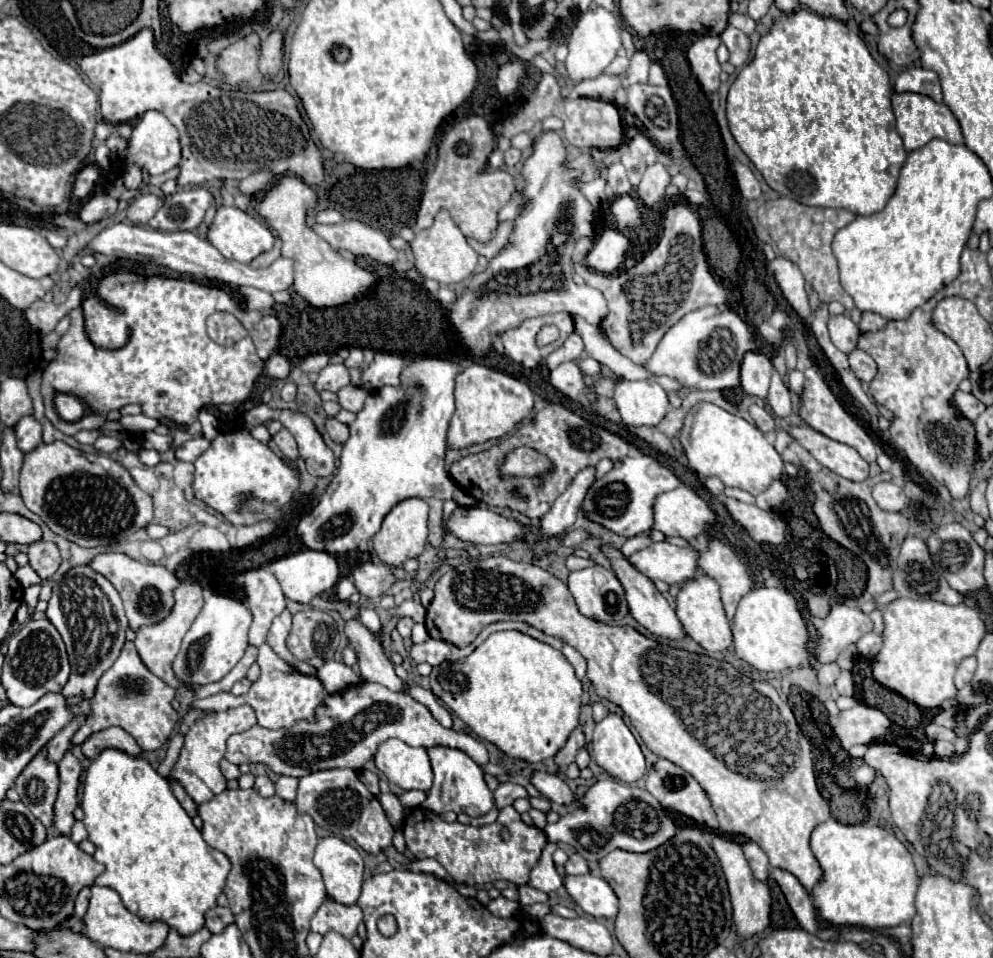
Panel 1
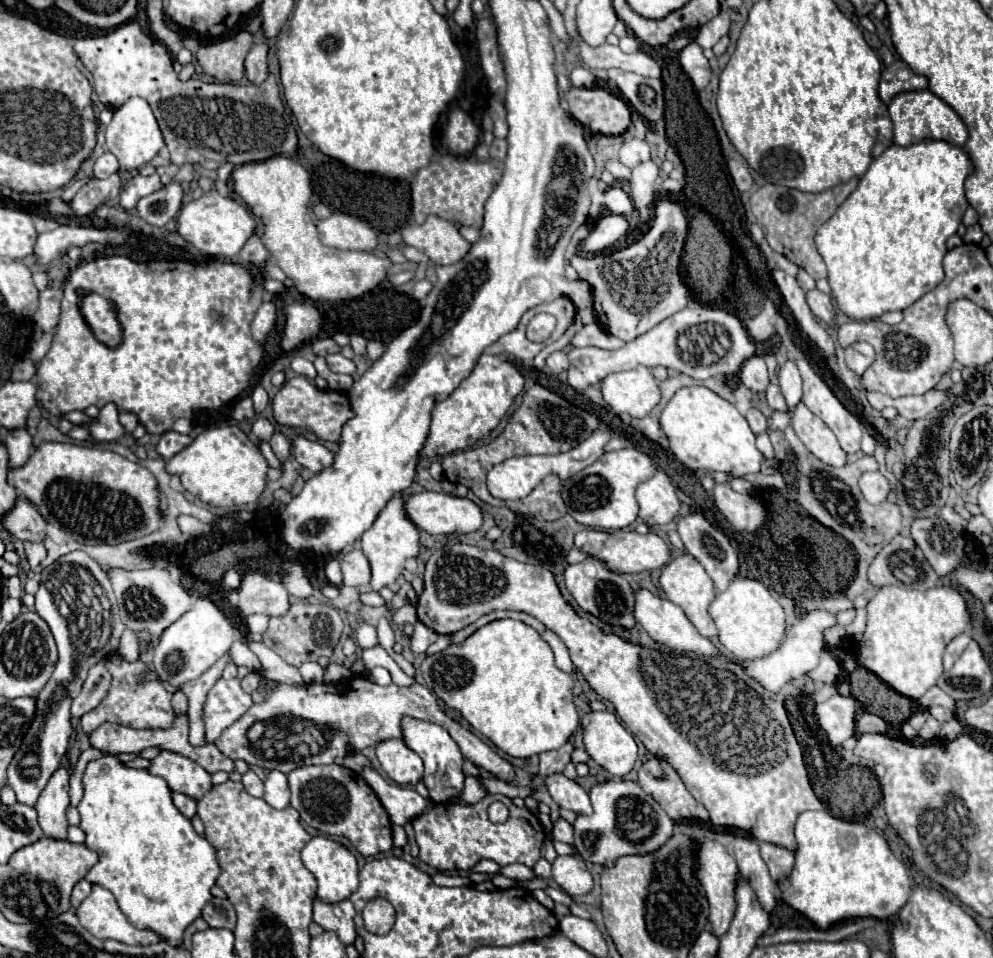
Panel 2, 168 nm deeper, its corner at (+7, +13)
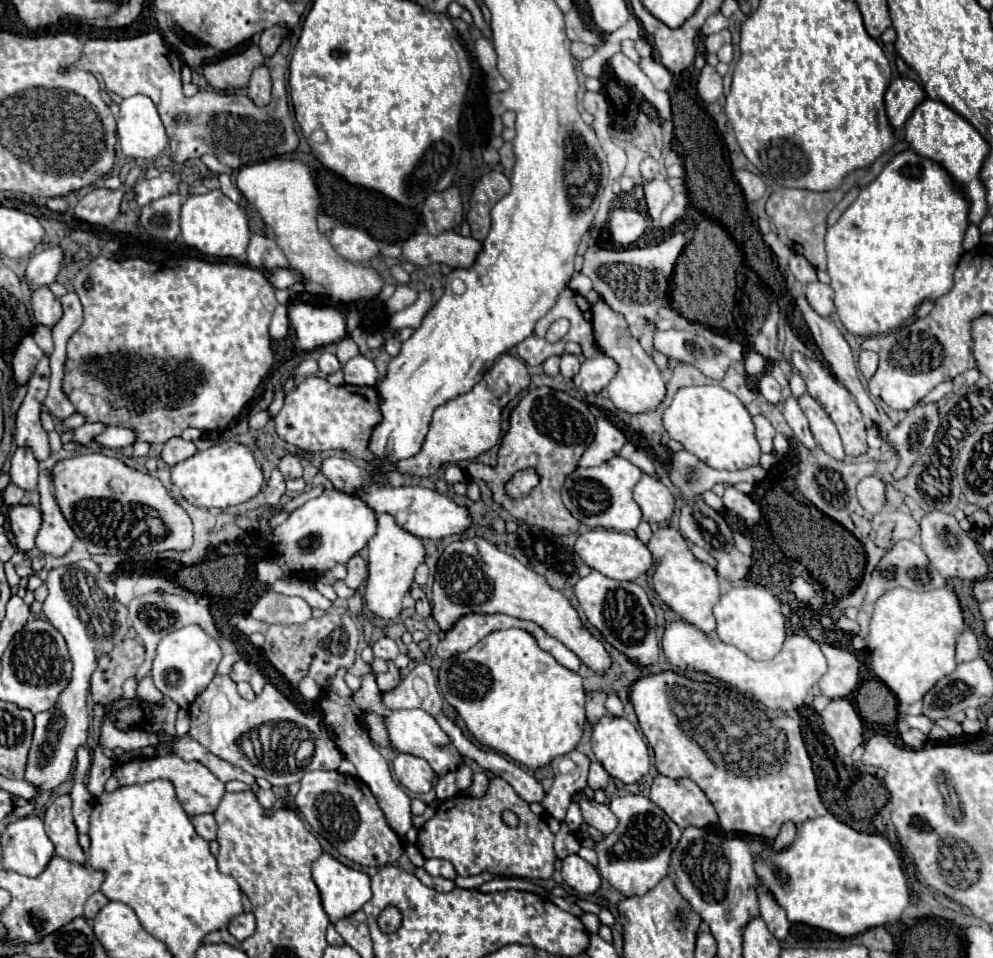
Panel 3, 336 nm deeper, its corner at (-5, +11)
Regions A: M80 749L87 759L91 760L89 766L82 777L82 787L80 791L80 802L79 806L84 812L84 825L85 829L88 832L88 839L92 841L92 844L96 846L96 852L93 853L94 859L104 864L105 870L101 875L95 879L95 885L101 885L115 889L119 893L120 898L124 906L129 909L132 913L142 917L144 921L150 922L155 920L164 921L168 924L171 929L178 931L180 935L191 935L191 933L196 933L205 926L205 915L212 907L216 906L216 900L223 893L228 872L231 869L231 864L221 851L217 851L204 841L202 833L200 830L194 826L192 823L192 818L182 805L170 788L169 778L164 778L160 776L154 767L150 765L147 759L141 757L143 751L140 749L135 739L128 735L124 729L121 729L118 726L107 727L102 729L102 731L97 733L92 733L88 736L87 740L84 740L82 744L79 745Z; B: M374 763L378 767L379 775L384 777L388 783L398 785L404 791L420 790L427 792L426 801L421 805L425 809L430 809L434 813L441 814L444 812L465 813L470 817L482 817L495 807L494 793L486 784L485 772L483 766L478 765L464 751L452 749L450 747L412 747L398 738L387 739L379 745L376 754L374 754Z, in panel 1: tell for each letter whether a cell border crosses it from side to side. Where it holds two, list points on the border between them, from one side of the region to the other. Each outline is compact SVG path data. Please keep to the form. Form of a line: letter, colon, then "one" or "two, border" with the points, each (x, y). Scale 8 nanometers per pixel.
A: two, border (140, 756), (130, 754), (120, 748), (107, 746), (91, 760)
B: two, border (427, 748), (432, 770), (432, 784), (427, 791)

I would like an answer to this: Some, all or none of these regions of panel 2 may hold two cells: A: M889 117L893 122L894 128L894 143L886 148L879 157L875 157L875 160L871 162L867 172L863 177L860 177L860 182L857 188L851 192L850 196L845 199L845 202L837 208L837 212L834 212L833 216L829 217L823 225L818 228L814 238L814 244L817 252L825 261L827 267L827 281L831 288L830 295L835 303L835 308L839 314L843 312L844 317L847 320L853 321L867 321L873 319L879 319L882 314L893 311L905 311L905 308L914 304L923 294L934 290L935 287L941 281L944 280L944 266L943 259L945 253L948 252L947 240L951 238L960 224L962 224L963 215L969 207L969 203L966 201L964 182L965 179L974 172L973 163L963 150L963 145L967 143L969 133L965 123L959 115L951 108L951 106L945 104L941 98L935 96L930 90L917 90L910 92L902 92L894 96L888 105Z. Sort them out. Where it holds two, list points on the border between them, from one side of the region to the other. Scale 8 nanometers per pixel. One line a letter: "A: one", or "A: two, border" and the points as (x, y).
A: two, border (893, 143), (907, 146), (922, 139), (942, 139), (961, 147)

